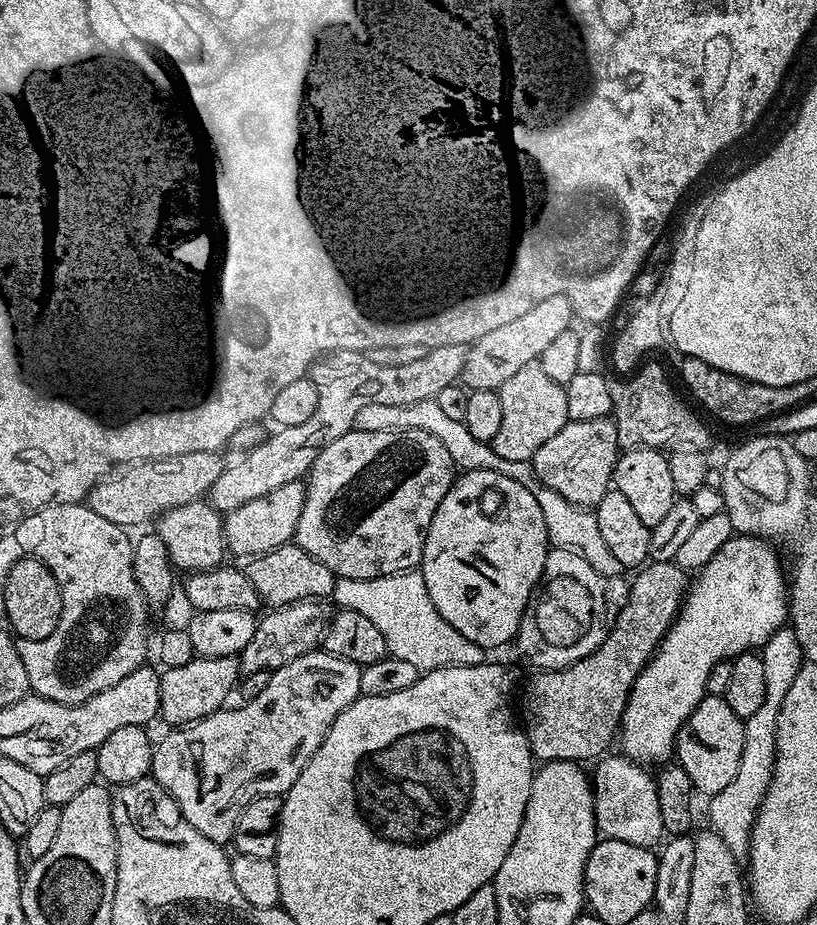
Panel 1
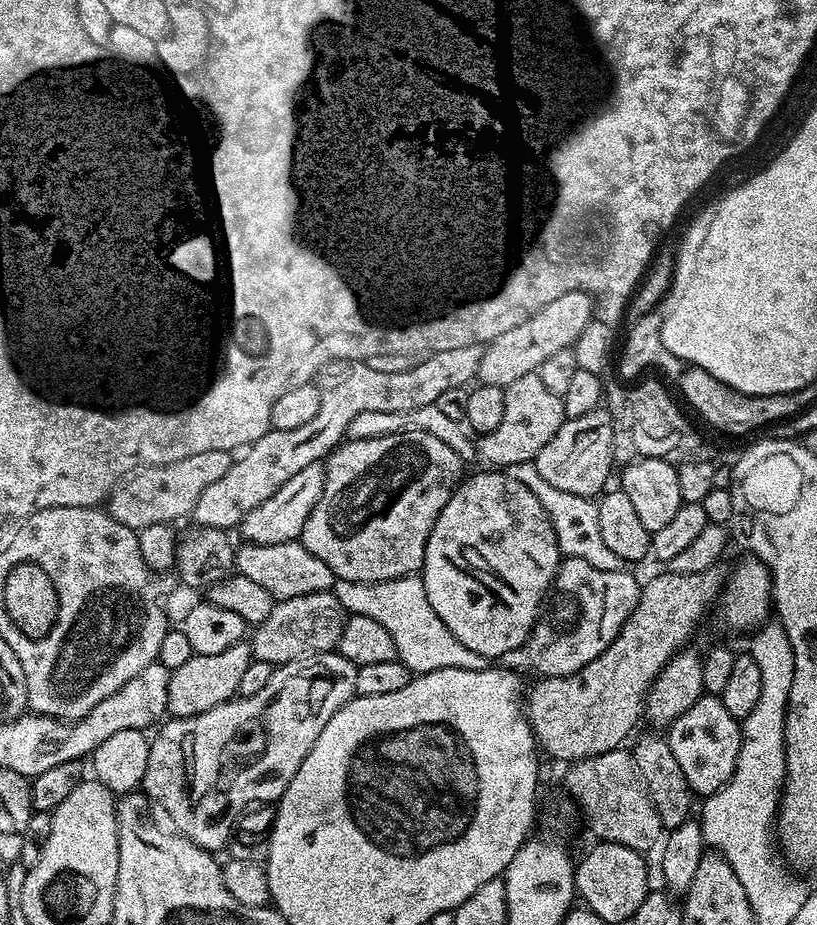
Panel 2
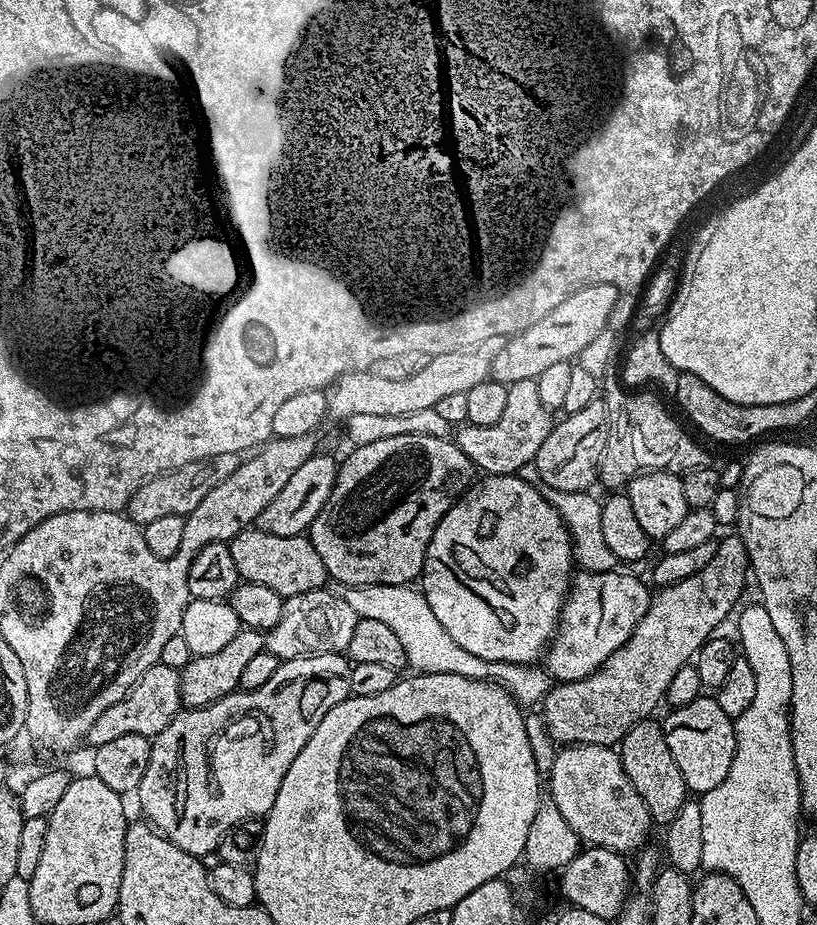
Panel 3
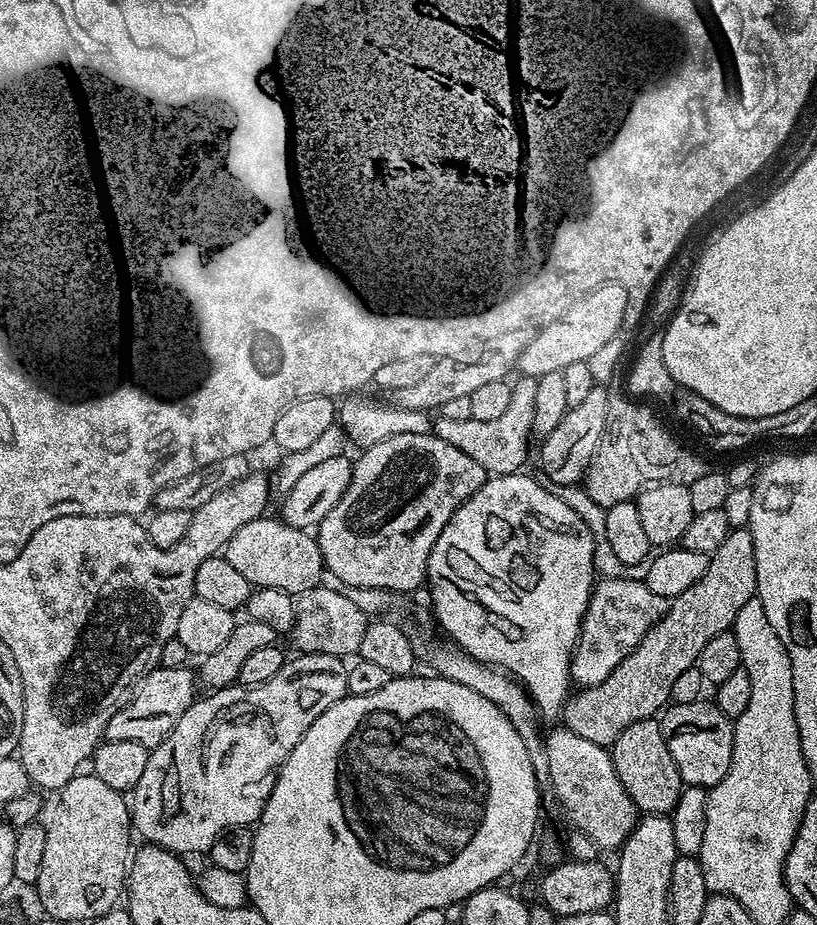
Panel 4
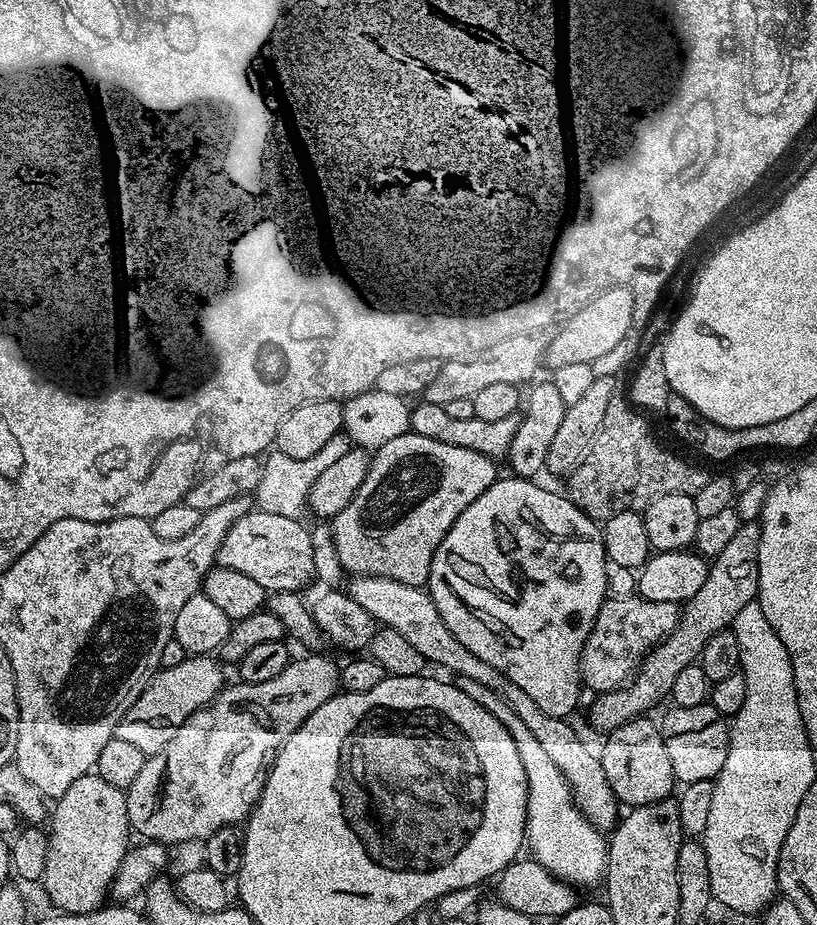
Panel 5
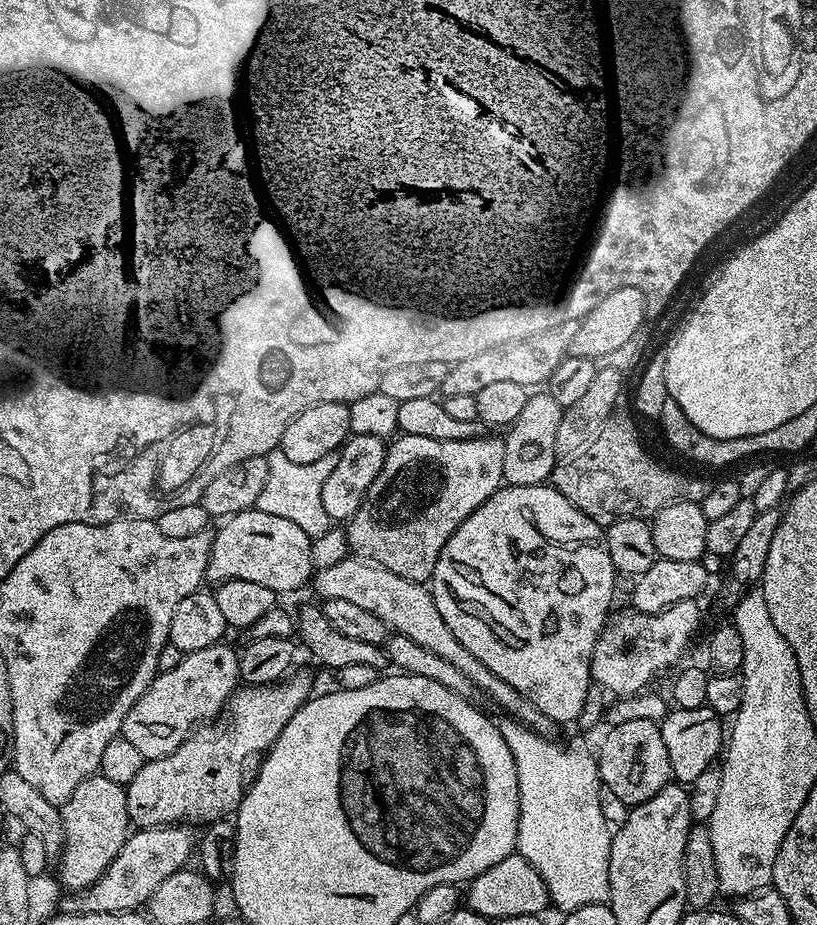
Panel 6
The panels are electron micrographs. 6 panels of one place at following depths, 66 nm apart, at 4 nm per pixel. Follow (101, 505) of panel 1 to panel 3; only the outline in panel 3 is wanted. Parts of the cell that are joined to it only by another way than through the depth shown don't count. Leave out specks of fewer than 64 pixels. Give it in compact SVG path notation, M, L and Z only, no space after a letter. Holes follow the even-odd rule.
M239 452L214 454L212 458L190 462L181 468L175 468L173 472L163 472L161 476L143 481L128 500L126 509L128 519L143 526L169 514L188 516L194 510L194 506L198 506L198 502L202 502L202 498L206 498L206 494L214 490L214 486L220 485L223 480L230 478L230 474L234 474L234 470L238 470L241 459Z

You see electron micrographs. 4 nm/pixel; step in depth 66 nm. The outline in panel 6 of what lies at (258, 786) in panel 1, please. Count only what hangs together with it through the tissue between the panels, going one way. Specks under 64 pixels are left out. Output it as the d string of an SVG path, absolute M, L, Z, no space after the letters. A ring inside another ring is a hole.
M289 675L274 684L237 687L226 705L223 719L197 727L192 735L185 738L182 746L174 750L174 754L145 762L142 770L138 770L137 776L126 785L129 821L137 829L142 829L162 828L166 824L179 824L184 821L192 826L196 826L196 823L204 826L211 821L231 817L239 808L248 787L256 780L261 762L278 734L282 734L286 722L290 722L290 718L294 718L298 709L313 695L311 678L296 675Z

